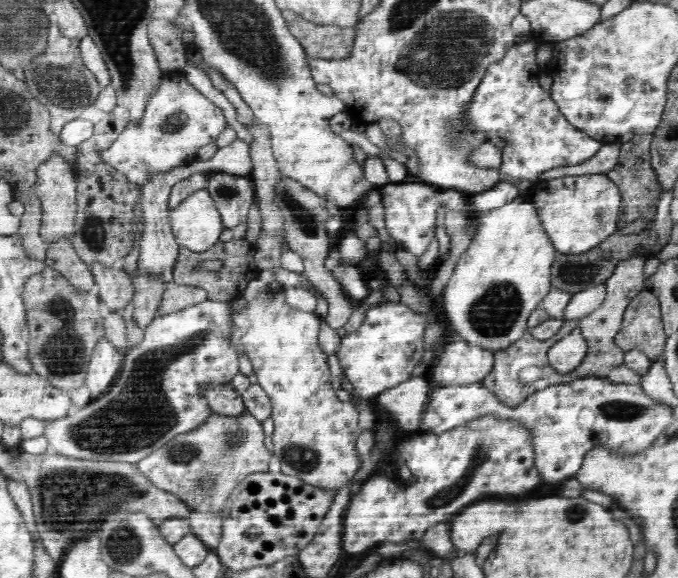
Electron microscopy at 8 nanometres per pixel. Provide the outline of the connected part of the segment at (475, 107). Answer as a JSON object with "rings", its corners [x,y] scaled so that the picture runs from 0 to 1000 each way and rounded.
{"rings":[[[782,57],[776,59],[768,74],[748,83],[748,92],[740,104],[724,111],[705,147],[704,159],[698,166],[696,180],[690,183],[690,213],[708,220],[720,235],[718,246],[735,254],[739,263],[737,294],[743,303],[742,311],[794,315],[795,304],[823,287],[841,287],[855,284],[861,277],[873,273],[889,251],[882,239],[872,237],[858,223],[841,215],[822,185],[820,175],[810,157],[798,151],[795,131],[799,126],[791,111],[792,81],[795,73]]]}

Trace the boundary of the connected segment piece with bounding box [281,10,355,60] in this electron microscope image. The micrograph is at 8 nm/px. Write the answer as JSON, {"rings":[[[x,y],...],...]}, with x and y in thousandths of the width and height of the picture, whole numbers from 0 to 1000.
{"rings":[[[429,17],[414,19],[422,42],[441,71],[453,97],[463,102],[504,104],[519,90],[524,45],[471,43],[448,35]]]}

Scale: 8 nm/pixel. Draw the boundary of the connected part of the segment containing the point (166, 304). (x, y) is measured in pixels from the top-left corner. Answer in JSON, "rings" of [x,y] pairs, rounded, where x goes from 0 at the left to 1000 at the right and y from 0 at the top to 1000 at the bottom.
{"rings":[[[248,483],[243,490],[243,503],[232,548],[268,538],[271,533],[295,526],[304,517],[305,505],[299,498],[264,493],[254,483]]]}

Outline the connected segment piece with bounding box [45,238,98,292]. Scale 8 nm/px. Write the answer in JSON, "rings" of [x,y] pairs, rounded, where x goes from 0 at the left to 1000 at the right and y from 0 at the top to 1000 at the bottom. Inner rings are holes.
{"rings":[[[86,412],[71,424],[68,462],[84,465],[118,503],[130,503],[142,498],[140,481],[133,467],[133,460],[125,455],[108,429],[103,412]]]}

